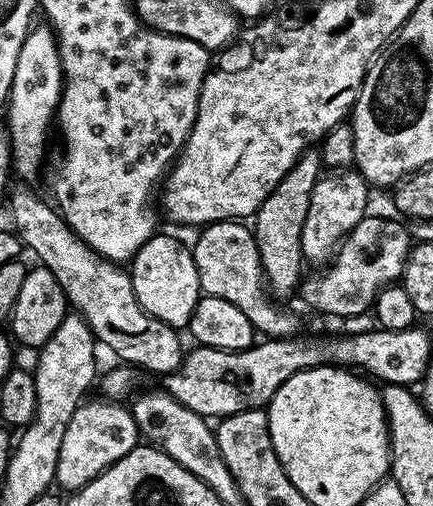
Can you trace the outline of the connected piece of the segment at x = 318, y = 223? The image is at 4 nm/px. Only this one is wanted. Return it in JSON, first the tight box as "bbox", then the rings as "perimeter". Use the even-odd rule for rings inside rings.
{"bbox":[302,170,370,266],"perimeter":[[[336,170],[331,174],[321,175],[320,181],[314,186],[314,194],[310,194],[310,211],[306,213],[306,223],[302,226],[302,254],[305,261],[312,263],[313,260],[320,264],[316,266],[324,266],[335,257],[350,230],[354,230],[354,226],[358,226],[358,222],[369,215],[368,192],[370,193],[368,181],[355,170]]]}

